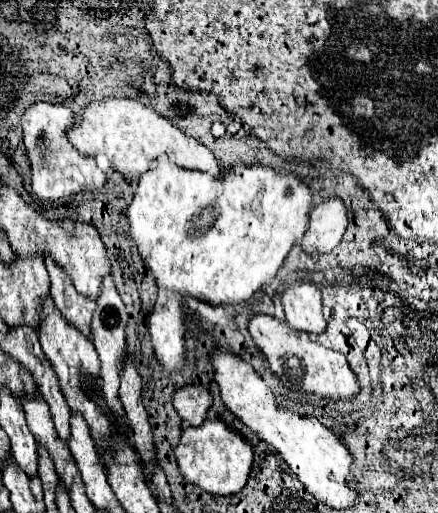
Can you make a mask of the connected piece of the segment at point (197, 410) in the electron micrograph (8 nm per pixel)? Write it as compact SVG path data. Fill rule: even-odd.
M186 384L174 392L172 404L184 422L188 422L190 426L200 426L212 404L212 396L204 386Z

